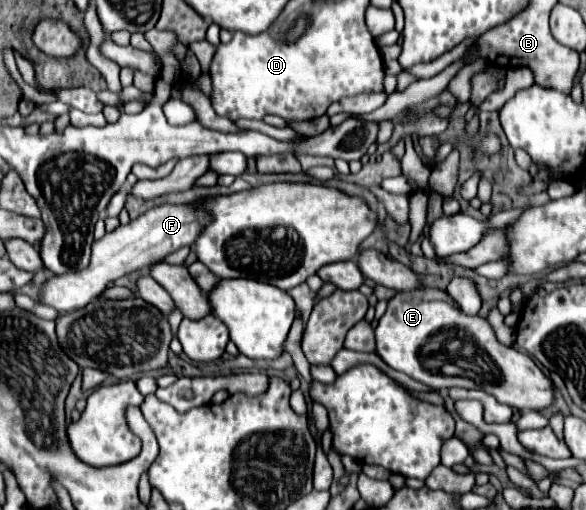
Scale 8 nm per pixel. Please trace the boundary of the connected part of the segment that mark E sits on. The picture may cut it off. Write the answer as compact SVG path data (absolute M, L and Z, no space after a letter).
M421 286L413 294L395 294L375 328L375 340L385 364L429 388L479 388L517 410L539 410L553 404L551 382L531 356L503 346L485 318L461 314L461 308L441 288Z

